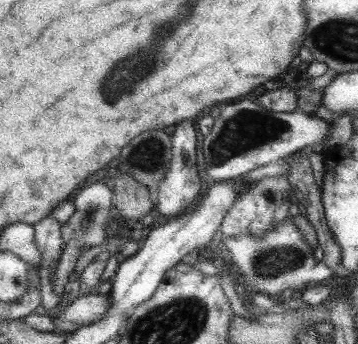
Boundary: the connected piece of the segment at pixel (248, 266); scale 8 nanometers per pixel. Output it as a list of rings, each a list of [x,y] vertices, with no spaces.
[[[292,217],[260,236],[242,235],[239,238],[221,236],[221,241],[238,271],[237,287],[246,296],[262,293],[267,296],[281,293],[284,289],[304,289],[308,283],[324,283],[332,278],[332,270],[321,261],[314,261],[312,249],[302,241],[302,233],[294,227]]]

